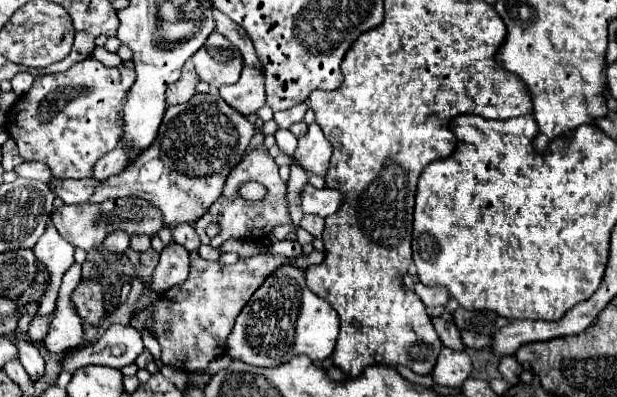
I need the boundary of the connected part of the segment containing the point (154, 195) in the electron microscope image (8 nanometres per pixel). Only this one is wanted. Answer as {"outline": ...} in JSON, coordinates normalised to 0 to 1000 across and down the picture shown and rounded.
{"outline":[[[321,234],[308,254],[279,264],[269,275],[269,290],[263,300],[259,330],[253,355],[243,375],[237,375],[204,431],[198,431],[188,446],[178,446],[169,461],[149,456],[149,451],[91,451],[84,446],[78,456],[78,471],[91,496],[97,496],[110,516],[130,516],[130,511],[165,511],[172,501],[185,501],[185,486],[191,496],[230,496],[253,516],[266,537],[266,562],[276,572],[285,572],[288,562],[308,562],[324,552],[337,521],[357,496],[363,461],[373,441],[373,431],[392,406],[399,370],[405,365],[405,350],[412,340],[412,315],[389,290],[379,270],[373,270],[363,249],[353,244],[353,234]]]}

